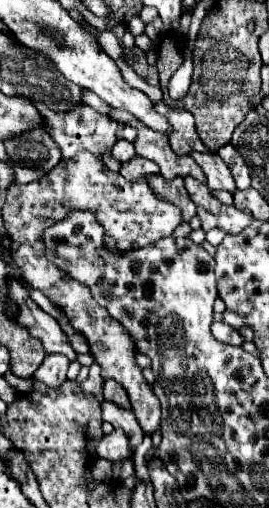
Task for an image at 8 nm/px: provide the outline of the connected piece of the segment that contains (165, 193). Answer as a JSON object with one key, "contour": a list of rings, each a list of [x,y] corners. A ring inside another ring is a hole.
{"contour":[[[153,173],[153,175],[147,175],[147,181],[153,185],[153,191],[161,195],[161,199],[171,199],[171,203],[175,203],[181,213],[183,213],[183,221],[191,221],[191,217],[195,217],[195,203],[191,201],[185,185],[183,185],[183,179],[163,179],[161,173]]]}

